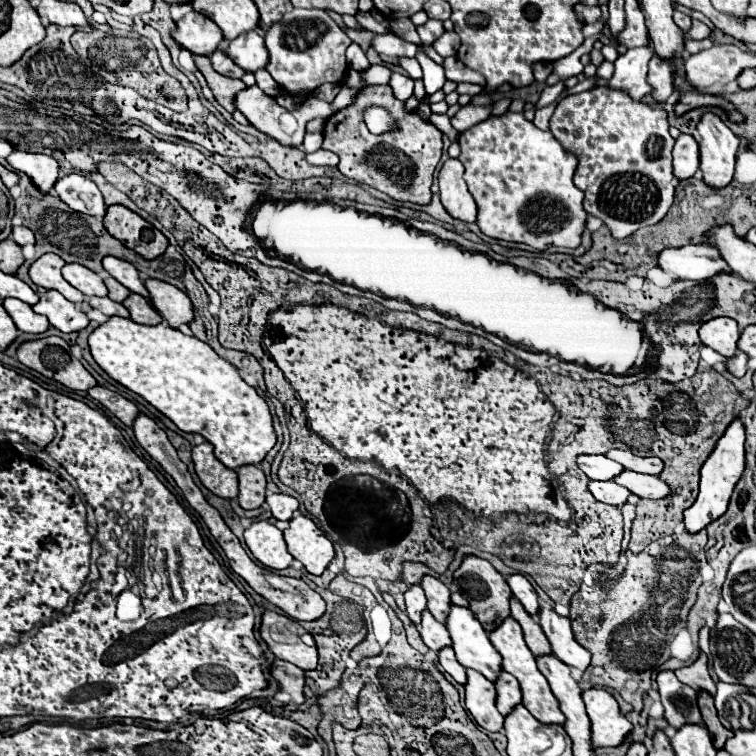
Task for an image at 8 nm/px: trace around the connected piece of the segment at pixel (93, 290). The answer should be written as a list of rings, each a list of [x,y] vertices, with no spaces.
[[[66,263],[62,267],[62,275],[70,285],[80,289],[86,297],[90,297],[90,295],[104,297],[108,293],[108,289],[106,289],[104,281],[100,279],[100,275],[94,273],[92,269],[88,269],[88,267],[80,265],[80,263]]]

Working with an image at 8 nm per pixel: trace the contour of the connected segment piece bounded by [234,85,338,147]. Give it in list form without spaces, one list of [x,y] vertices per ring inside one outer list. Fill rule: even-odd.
[[[252,85],[252,87],[246,87],[246,89],[238,91],[236,97],[234,97],[234,103],[236,103],[236,109],[238,109],[256,129],[260,129],[262,133],[266,133],[266,135],[278,139],[278,141],[284,143],[284,145],[292,145],[292,147],[300,147],[300,145],[302,145],[302,139],[304,139],[304,135],[306,135],[306,123],[308,123],[310,119],[316,119],[316,117],[322,117],[322,119],[324,119],[324,117],[330,117],[334,111],[338,111],[338,101],[326,103],[326,101],[314,99],[314,95],[308,97],[308,99],[304,101],[304,105],[302,105],[298,111],[288,111],[288,109],[280,107],[274,97],[266,95],[258,85]]]

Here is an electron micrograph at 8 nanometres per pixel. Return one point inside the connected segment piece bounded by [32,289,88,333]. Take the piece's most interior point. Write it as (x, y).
(63, 314)

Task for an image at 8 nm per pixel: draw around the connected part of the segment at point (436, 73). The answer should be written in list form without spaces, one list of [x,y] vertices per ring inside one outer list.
[[[418,47],[418,53],[416,53],[416,59],[420,61],[422,65],[422,71],[424,71],[424,87],[426,87],[426,93],[434,93],[438,89],[442,89],[446,77],[444,77],[444,67],[434,63],[426,53],[424,53],[424,47]]]

